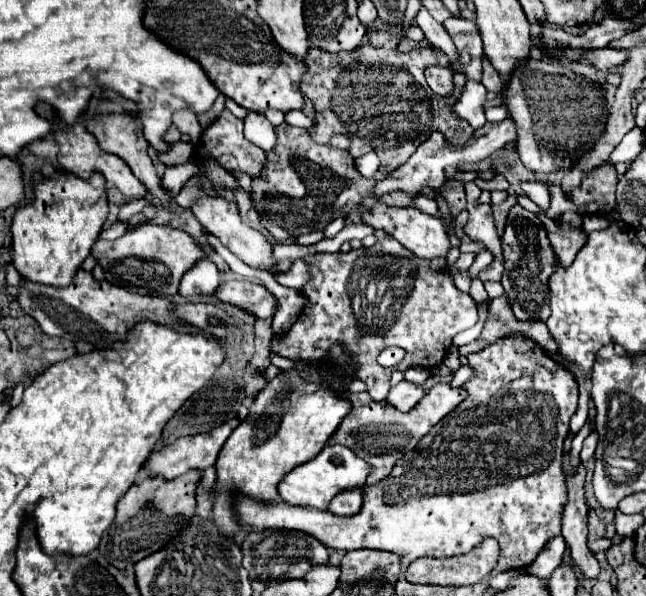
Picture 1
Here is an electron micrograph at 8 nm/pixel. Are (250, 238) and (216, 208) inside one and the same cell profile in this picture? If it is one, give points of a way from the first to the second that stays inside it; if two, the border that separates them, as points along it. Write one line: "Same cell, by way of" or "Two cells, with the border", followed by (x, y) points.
Same cell, by way of (233, 223)

